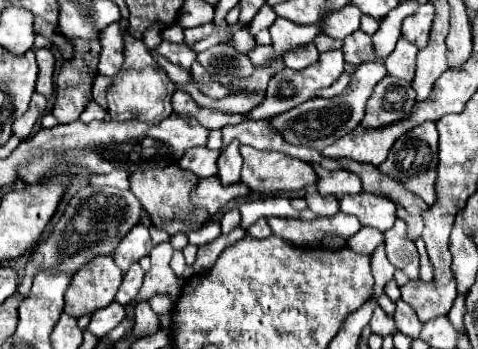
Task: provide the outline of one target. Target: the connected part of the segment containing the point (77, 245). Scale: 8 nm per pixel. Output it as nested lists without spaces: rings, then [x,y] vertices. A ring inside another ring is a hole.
[[[87,186],[81,192],[77,192],[71,198],[69,206],[65,208],[65,214],[55,224],[49,238],[43,240],[31,254],[25,266],[21,284],[19,284],[19,294],[21,296],[29,294],[35,272],[39,270],[45,270],[51,274],[61,272],[61,274],[73,276],[83,264],[91,262],[93,258],[105,256],[105,254],[111,256],[117,244],[121,242],[121,238],[139,222],[139,210],[141,210],[141,204],[133,196],[131,190],[119,190],[111,186],[103,186],[103,188]]]

